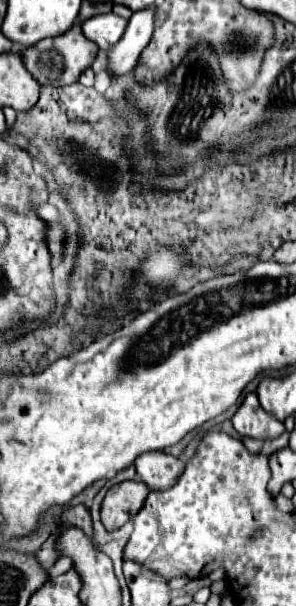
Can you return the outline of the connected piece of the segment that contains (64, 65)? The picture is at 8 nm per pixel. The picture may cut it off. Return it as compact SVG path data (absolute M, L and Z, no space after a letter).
M73 24L73 28L69 28L65 34L57 36L57 38L43 38L35 46L21 50L21 58L25 62L25 68L33 74L33 78L41 86L57 88L57 86L67 86L67 84L77 82L79 76L83 74L83 70L87 70L93 64L97 52L99 52L97 44L85 38L79 24Z

